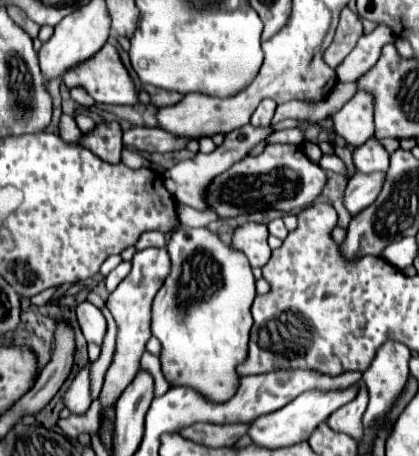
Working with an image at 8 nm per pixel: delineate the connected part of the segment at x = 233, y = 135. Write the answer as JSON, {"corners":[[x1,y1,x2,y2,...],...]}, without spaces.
{"corners":[[246,124,244,128,238,128,238,130,232,130,230,134,226,134,226,140,222,146,218,146,212,154,196,154,194,158,190,160,184,160,184,162,178,162,176,166,172,166,170,170,164,172,164,186,166,190,182,204,188,204,192,208,198,208,198,210,206,210,204,208,204,200,200,200,200,192,204,192,204,184,208,184,212,180,212,176,218,176,220,172,228,170,236,160,242,160,246,154,250,154,250,150,264,142,270,134,272,134,272,126,266,126,266,128,256,128,252,124]]}

